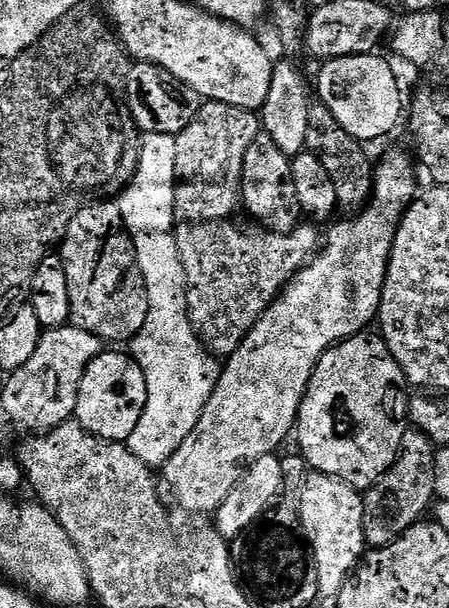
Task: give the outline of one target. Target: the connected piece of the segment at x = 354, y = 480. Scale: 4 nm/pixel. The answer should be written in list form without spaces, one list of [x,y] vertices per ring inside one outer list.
[[[376,333],[368,334],[351,335],[321,357],[308,382],[294,428],[294,439],[300,442],[300,451],[313,472],[332,475],[357,489],[374,486],[392,468],[409,422],[408,379],[383,338]]]

